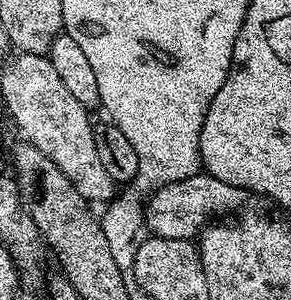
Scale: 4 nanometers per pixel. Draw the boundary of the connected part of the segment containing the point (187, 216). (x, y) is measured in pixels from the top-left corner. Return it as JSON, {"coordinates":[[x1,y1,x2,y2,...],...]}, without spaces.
{"coordinates":[[205,172,193,174,179,182,173,182,167,186,159,186,144,206,147,231,155,238,167,238,168,240,194,240,206,229,208,223,217,214,225,210,238,210,242,206,243,191,237,190,223,182,218,182,216,176]]}

